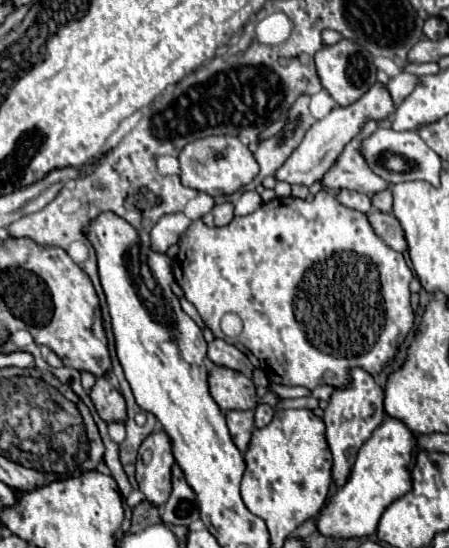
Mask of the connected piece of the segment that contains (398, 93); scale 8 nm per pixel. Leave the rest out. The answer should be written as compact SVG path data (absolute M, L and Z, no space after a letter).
M399 73L397 77L393 77L393 79L389 81L387 89L389 89L389 95L391 95L391 99L393 99L395 109L397 109L397 107L401 105L401 101L415 89L415 85L417 85L417 77L415 77L415 75L409 75L409 73Z

